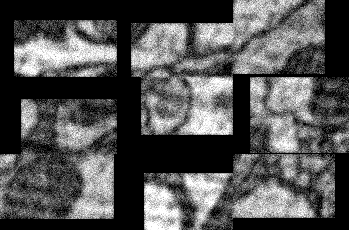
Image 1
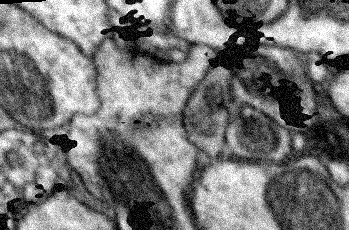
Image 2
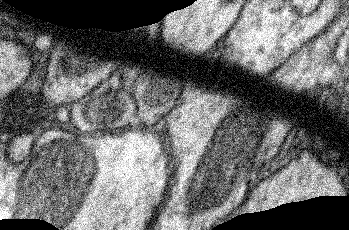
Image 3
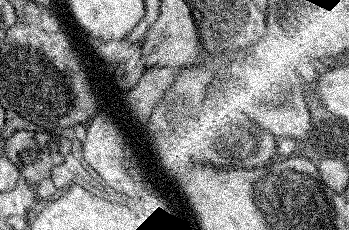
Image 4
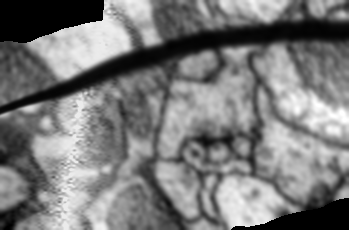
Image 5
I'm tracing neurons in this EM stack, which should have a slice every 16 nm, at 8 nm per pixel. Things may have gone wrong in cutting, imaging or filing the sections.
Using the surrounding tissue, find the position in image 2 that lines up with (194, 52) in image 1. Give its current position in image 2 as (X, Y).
(168, 30)

